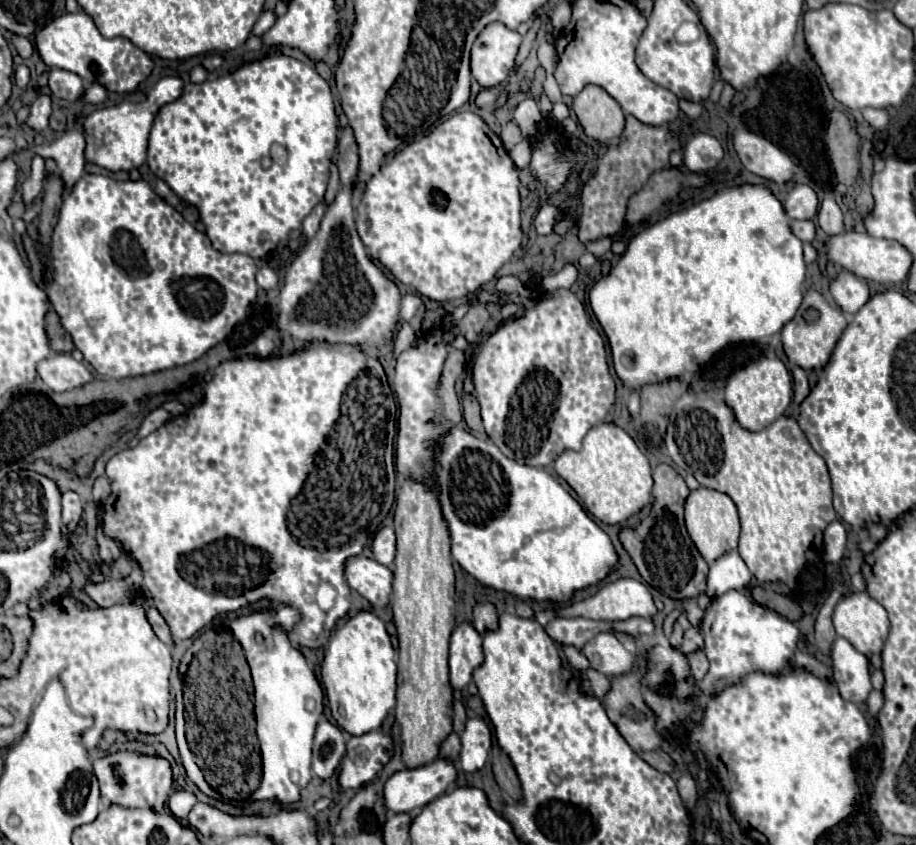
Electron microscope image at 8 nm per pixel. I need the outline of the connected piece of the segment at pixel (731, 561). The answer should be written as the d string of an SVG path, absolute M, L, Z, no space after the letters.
M729 551L711 563L707 577L707 595L719 597L731 589L743 591L751 581L751 571L737 551Z

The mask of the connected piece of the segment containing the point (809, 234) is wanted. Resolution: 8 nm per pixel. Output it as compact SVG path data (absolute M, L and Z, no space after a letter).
M791 221L793 233L801 241L813 241L815 239L815 223L813 221Z

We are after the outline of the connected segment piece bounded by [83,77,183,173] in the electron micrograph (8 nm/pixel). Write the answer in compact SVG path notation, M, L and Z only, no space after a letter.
M163 77L143 103L119 103L115 107L105 107L87 115L83 123L87 133L87 149L85 149L87 161L111 173L119 173L119 171L127 173L139 167L141 163L145 163L151 121L155 119L155 115L163 105L177 101L181 93L183 93L183 81L179 77Z

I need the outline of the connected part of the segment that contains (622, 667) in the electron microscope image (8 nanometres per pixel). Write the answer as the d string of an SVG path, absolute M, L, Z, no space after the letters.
M613 633L595 635L595 639L585 643L583 653L591 663L591 669L609 677L617 677L621 673L631 671L635 663L633 655L623 649L623 645Z

